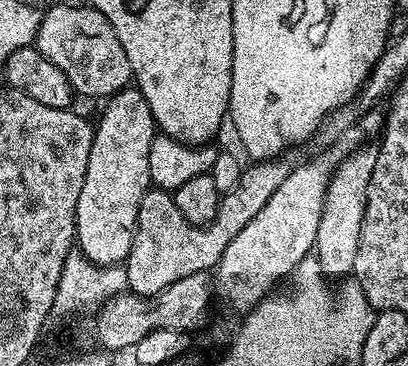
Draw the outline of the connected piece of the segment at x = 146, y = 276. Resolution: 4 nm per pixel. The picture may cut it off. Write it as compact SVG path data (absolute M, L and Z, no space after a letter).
M285 159L271 161L253 161L241 170L241 182L235 188L222 196L218 204L218 213L207 225L192 225L184 218L176 206L173 193L150 188L147 195L143 195L143 203L139 203L139 219L135 239L131 243L131 251L123 262L127 275L127 286L132 292L153 297L163 287L171 287L178 279L196 273L209 273L216 270L223 251L227 251L231 239L259 215L259 211L267 204L267 199L275 195L279 183L287 179L290 162Z

